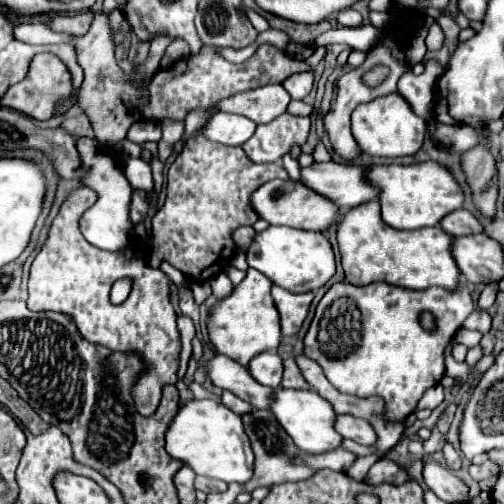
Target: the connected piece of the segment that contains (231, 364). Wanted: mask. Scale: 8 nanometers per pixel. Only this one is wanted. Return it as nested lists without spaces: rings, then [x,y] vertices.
[[[216,353],[206,361],[204,373],[212,381],[212,385],[232,391],[236,397],[248,401],[254,409],[268,407],[268,395],[272,393],[272,389],[256,383],[252,375],[248,375],[248,369],[240,363]]]

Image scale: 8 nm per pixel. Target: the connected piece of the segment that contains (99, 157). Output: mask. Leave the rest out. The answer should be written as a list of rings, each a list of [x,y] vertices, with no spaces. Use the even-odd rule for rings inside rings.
[[[81,136],[76,140],[76,145],[78,145],[84,167],[88,167],[88,175],[82,179],[82,183],[90,183],[88,187],[98,193],[98,201],[80,219],[80,231],[94,247],[120,251],[128,245],[134,231],[134,225],[130,223],[130,217],[128,217],[132,187],[128,179],[124,177],[120,165],[116,165],[116,159],[100,151],[100,143],[96,139]]]

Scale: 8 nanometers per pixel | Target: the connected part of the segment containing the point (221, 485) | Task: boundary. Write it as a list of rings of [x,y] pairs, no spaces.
[[[196,477],[196,489],[204,491],[204,493],[212,493],[212,491],[226,491],[226,483],[218,481],[218,479],[208,479],[208,477]]]

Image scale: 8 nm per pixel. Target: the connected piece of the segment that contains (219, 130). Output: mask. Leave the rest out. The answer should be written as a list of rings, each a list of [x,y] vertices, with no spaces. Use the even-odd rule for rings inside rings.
[[[217,113],[206,123],[206,127],[194,131],[190,137],[202,133],[210,141],[218,141],[224,145],[242,145],[252,137],[257,125],[241,115]]]

